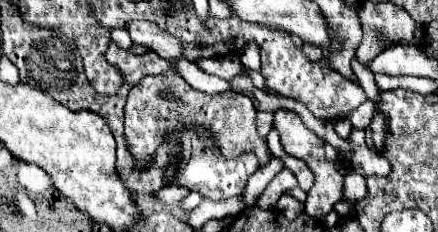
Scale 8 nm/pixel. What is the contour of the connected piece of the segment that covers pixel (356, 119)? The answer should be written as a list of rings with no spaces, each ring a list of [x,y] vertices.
[[[367,99],[358,108],[350,112],[349,119],[352,121],[352,126],[358,129],[366,129],[373,117],[373,111],[375,108],[374,102]]]

